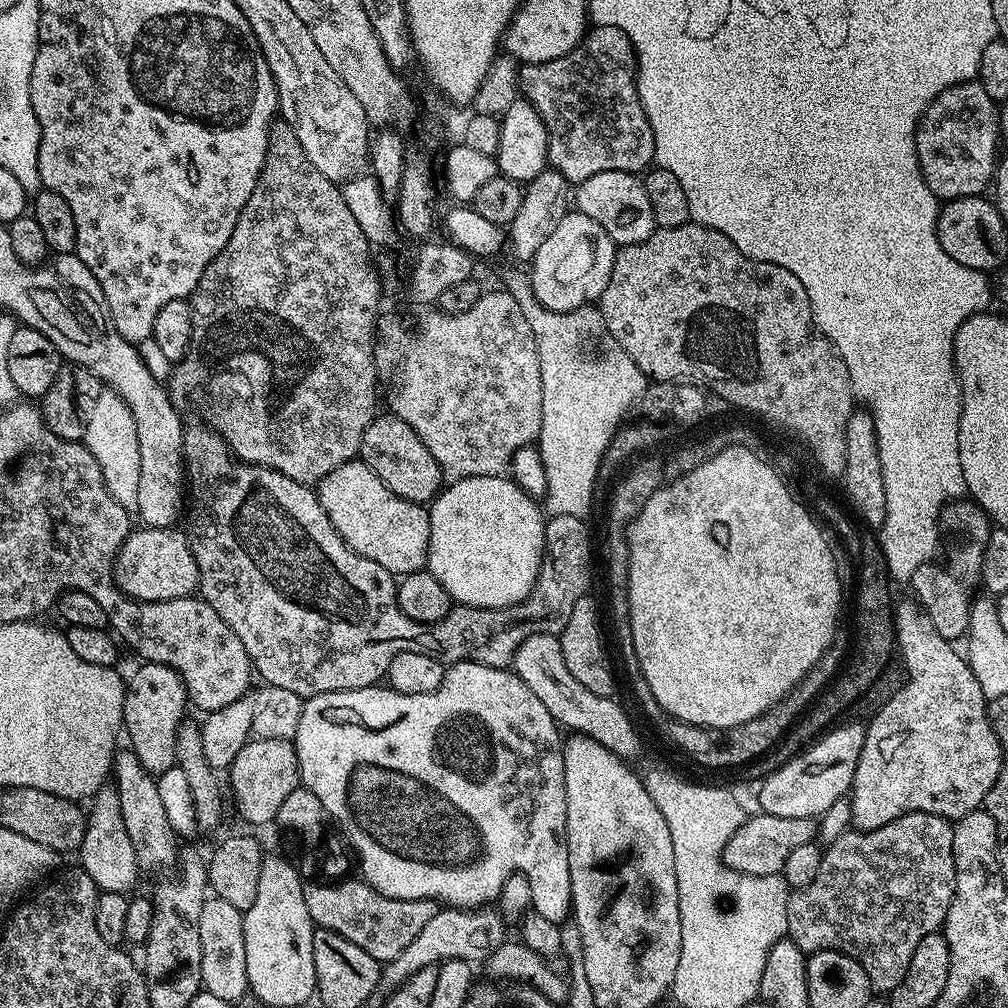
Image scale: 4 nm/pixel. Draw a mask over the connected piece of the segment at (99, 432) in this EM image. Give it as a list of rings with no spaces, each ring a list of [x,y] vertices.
[[[101,391],[98,403],[94,406],[94,414],[90,414],[90,422],[86,426],[86,434],[82,443],[88,447],[90,454],[94,454],[98,466],[102,466],[102,478],[113,498],[130,514],[135,513],[138,506],[139,470],[141,468],[138,430],[133,412],[116,392]]]

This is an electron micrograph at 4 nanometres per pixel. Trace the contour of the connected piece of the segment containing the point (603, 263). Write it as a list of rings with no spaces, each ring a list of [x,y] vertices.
[[[569,210],[555,231],[551,232],[550,238],[538,247],[538,252],[531,260],[530,279],[534,298],[538,298],[538,302],[542,302],[546,310],[555,312],[573,312],[595,305],[602,290],[606,290],[606,286],[612,280],[617,251],[618,245],[610,238],[610,234],[606,234],[606,230],[602,230],[602,226],[598,226],[598,222],[594,222],[594,218],[586,218],[586,214]]]

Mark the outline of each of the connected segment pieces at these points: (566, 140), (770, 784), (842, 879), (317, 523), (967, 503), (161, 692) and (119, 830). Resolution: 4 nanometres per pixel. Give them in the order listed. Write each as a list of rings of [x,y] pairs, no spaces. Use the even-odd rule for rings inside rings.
[[[595,25],[587,33],[586,39],[574,50],[570,50],[570,54],[566,54],[562,58],[554,58],[550,62],[523,65],[520,70],[520,91],[523,99],[529,100],[534,106],[534,110],[538,110],[538,114],[546,126],[546,134],[548,135],[548,163],[550,168],[557,171],[562,178],[568,181],[569,185],[575,186],[581,184],[586,178],[594,178],[594,174],[602,174],[606,170],[640,174],[655,161],[654,130],[650,130],[650,122],[646,118],[646,110],[638,98],[638,90],[636,89],[636,51],[628,35],[622,30],[618,30],[618,26]]]
[[[843,724],[836,726],[841,728],[833,727],[825,731],[815,743],[803,749],[800,755],[759,781],[759,811],[763,815],[811,820],[823,816],[826,810],[830,810],[830,806],[834,806],[834,802],[849,795],[858,758],[862,754],[865,725]]]
[[[907,812],[902,818],[894,818],[894,822],[886,822],[878,830],[862,832],[849,830],[842,833],[837,840],[831,841],[823,849],[822,866],[818,870],[818,878],[810,882],[810,886],[793,891],[788,897],[788,936],[805,954],[821,952],[822,950],[835,950],[854,958],[866,970],[873,989],[877,993],[891,993],[906,978],[910,970],[910,958],[914,958],[914,950],[918,950],[918,942],[926,938],[926,934],[941,931],[946,914],[950,910],[950,902],[954,898],[956,889],[956,867],[954,866],[954,824],[945,816],[926,814],[925,812]]]
[[[195,422],[196,424],[189,423],[184,429],[184,466],[186,469],[186,488],[190,493],[190,499],[186,504],[186,520],[188,516],[188,528],[186,527],[186,535],[188,538],[188,545],[190,550],[194,554],[194,562],[198,562],[198,574],[200,575],[200,586],[198,589],[199,599],[205,600],[210,606],[214,606],[214,610],[218,610],[218,618],[222,618],[226,622],[226,626],[230,626],[230,630],[234,630],[234,634],[238,634],[238,642],[242,642],[242,646],[246,646],[246,654],[252,659],[252,667],[255,675],[264,679],[265,685],[273,684],[274,686],[282,686],[282,690],[291,690],[293,694],[298,694],[302,697],[317,696],[318,694],[330,694],[331,692],[341,692],[342,690],[354,690],[355,688],[370,688],[379,685],[381,681],[388,675],[388,667],[390,662],[398,654],[406,654],[407,652],[413,652],[414,654],[430,654],[430,658],[438,658],[446,666],[451,666],[458,663],[459,660],[473,660],[479,664],[485,664],[491,668],[508,668],[512,663],[512,659],[516,657],[516,651],[518,646],[522,646],[522,642],[526,642],[526,638],[530,638],[534,634],[550,634],[551,636],[559,636],[560,631],[566,626],[567,620],[570,618],[571,612],[574,610],[574,606],[578,603],[578,598],[589,595],[590,589],[588,587],[592,584],[592,536],[588,533],[587,523],[584,520],[578,518],[570,518],[569,516],[552,516],[544,525],[544,557],[540,563],[540,569],[538,570],[538,578],[534,582],[532,592],[521,604],[515,604],[509,608],[475,608],[469,604],[456,604],[451,610],[450,614],[446,614],[446,618],[442,622],[437,624],[419,624],[414,622],[414,618],[406,618],[406,614],[402,614],[402,606],[398,606],[398,598],[396,597],[396,584],[394,583],[394,577],[392,573],[387,572],[382,566],[378,566],[378,562],[370,562],[370,558],[362,558],[362,554],[358,554],[354,550],[350,550],[350,546],[346,546],[346,542],[338,534],[338,530],[334,530],[334,526],[330,522],[330,518],[326,514],[326,510],[322,510],[320,505],[319,495],[309,485],[299,484],[294,482],[294,478],[286,478],[286,474],[282,474],[278,470],[273,468],[267,468],[266,466],[258,466],[257,464],[248,464],[244,460],[238,460],[235,456],[231,455],[228,451],[228,446],[225,444],[224,439],[215,432],[212,428],[208,427],[203,422]]]
[[[961,498],[945,504],[940,511],[940,531],[946,537],[948,544],[948,564],[952,568],[957,568],[960,573],[951,572],[948,568],[943,568],[937,562],[923,564],[918,570],[914,570],[910,581],[915,599],[921,608],[938,626],[938,634],[946,638],[949,642],[956,642],[956,639],[963,637],[968,631],[970,614],[972,613],[972,579],[975,581],[980,574],[982,558],[986,546],[990,542],[994,524],[987,512],[971,498]]]
[[[165,664],[139,665],[141,668],[124,685],[124,723],[123,731],[128,732],[130,750],[138,762],[146,766],[152,776],[160,776],[166,770],[176,767],[176,743],[178,726],[185,723],[184,707],[189,707],[188,691],[184,679]]]
[[[105,786],[98,789],[96,795],[91,797],[90,804],[92,804],[92,809],[89,807],[86,812],[88,829],[78,849],[79,867],[83,868],[86,874],[90,874],[90,878],[94,878],[100,892],[131,893],[133,891],[131,888],[136,884],[136,875],[141,875],[142,869],[136,860],[134,842],[130,842],[130,834],[126,834],[126,822],[122,822],[122,802],[118,802],[115,787]]]

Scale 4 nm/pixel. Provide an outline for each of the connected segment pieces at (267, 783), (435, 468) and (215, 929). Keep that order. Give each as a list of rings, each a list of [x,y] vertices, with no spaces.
[[[249,739],[248,744],[238,750],[238,758],[234,758],[227,776],[232,783],[230,796],[236,799],[241,818],[248,824],[271,825],[278,810],[282,810],[282,802],[286,802],[287,796],[300,784],[295,743],[292,740]]]
[[[391,414],[372,417],[370,426],[366,426],[362,434],[359,459],[370,466],[370,470],[374,470],[374,474],[378,474],[378,478],[382,478],[382,482],[386,482],[386,486],[398,494],[398,498],[406,498],[415,504],[427,505],[435,500],[446,484],[434,454],[426,450],[422,438],[418,438],[418,434],[414,434],[414,430],[406,426],[402,418]]]
[[[215,898],[205,900],[198,918],[198,934],[202,938],[202,970],[200,983],[203,991],[215,994],[229,1002],[240,1000],[249,991],[246,978],[246,938],[244,937],[244,913],[230,902]]]

